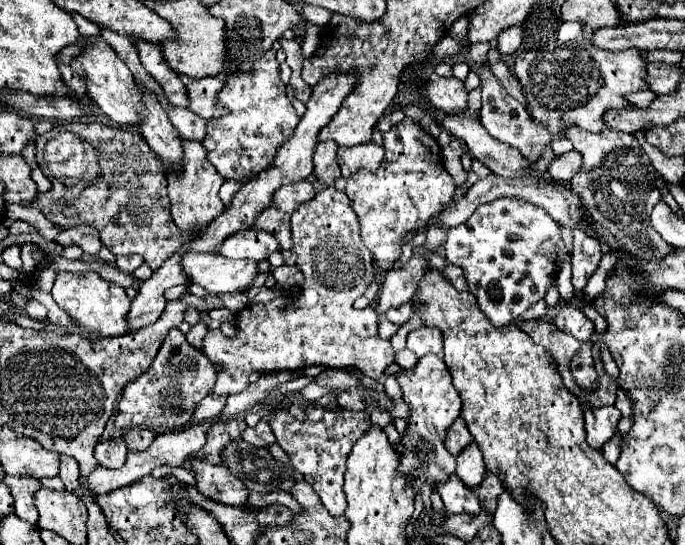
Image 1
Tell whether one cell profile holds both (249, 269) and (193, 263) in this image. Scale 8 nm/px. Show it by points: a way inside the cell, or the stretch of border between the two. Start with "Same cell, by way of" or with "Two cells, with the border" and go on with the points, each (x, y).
Same cell, by way of (230, 282), (204, 262)

